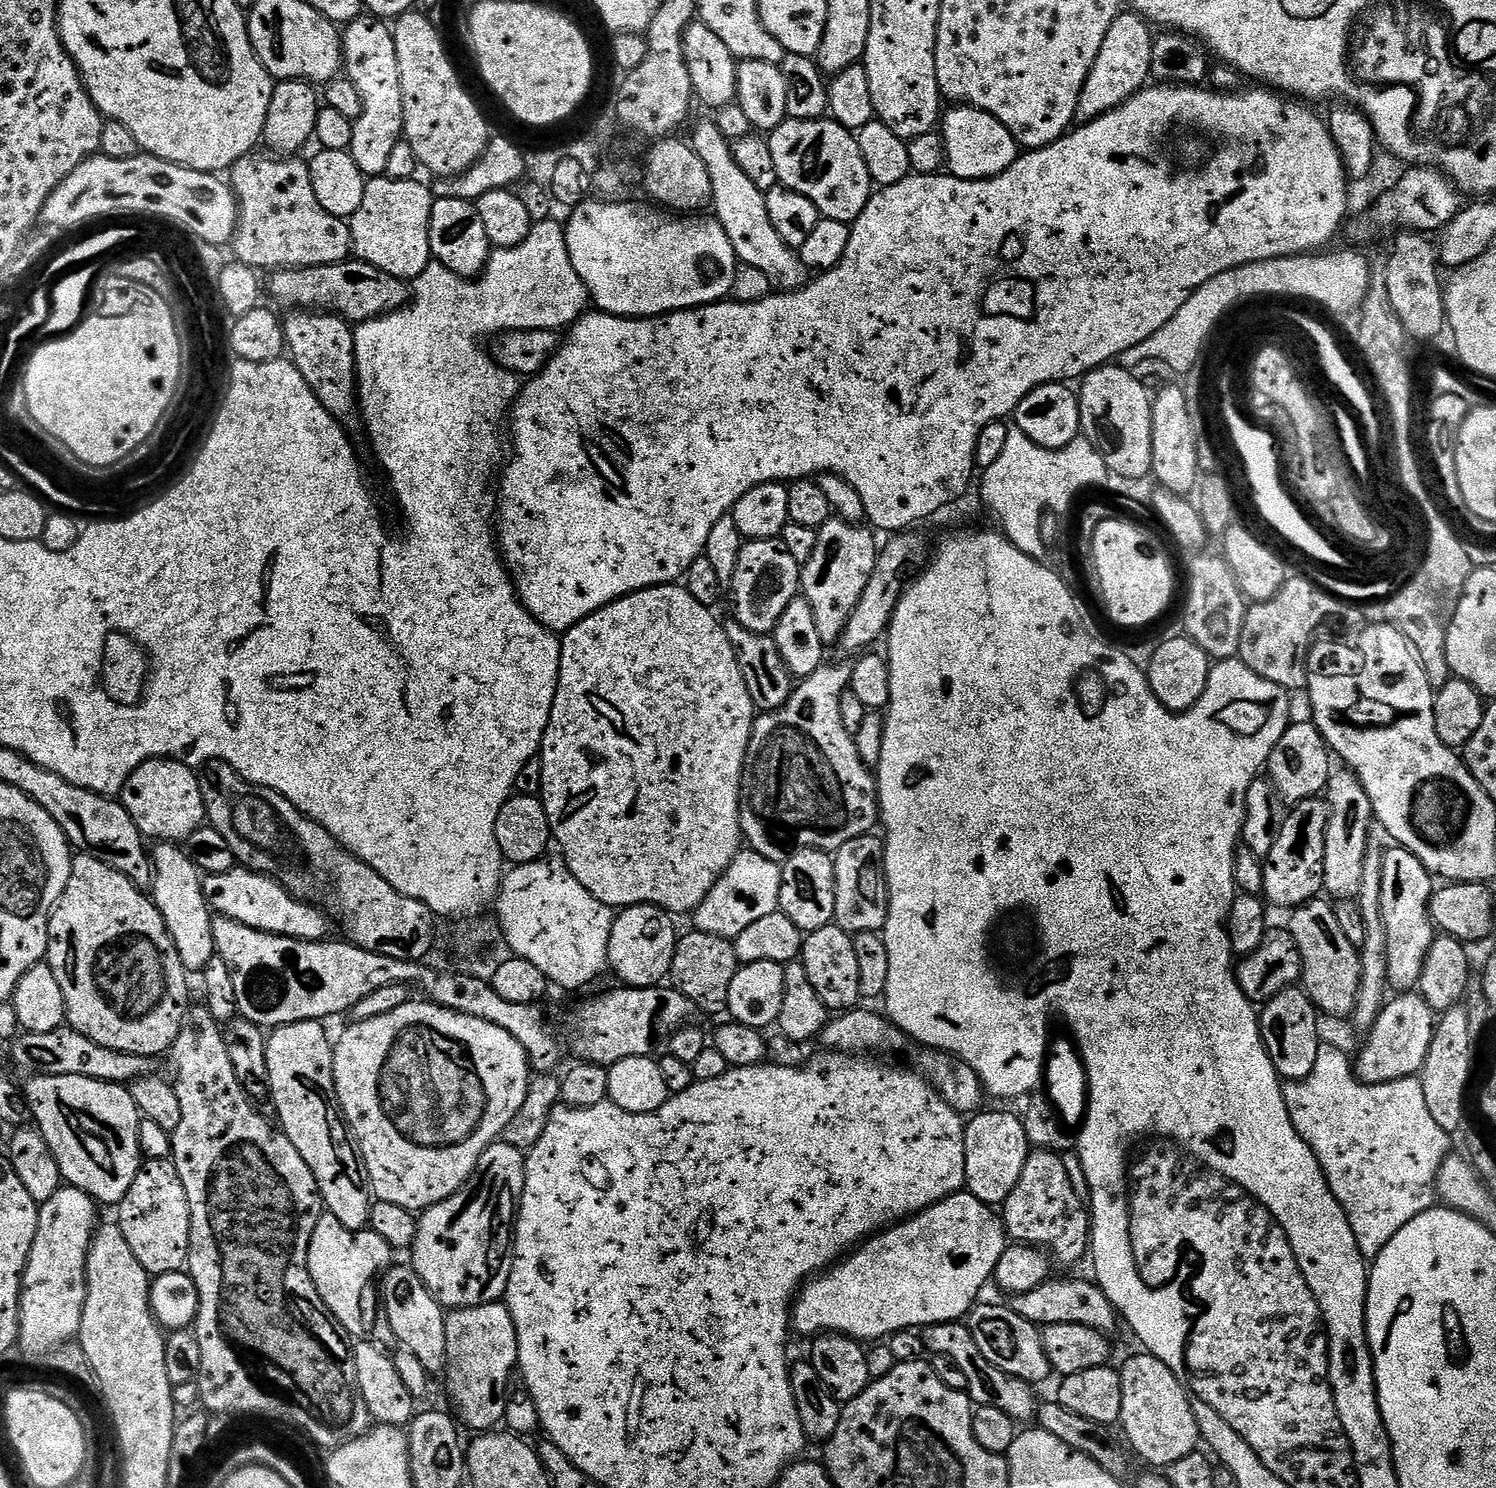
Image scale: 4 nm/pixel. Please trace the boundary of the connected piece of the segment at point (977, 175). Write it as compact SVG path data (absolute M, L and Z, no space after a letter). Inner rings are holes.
M952 106L943 113L942 135L944 149L948 154L946 168L949 173L963 180L989 180L991 176L1002 174L1022 154L1016 139L998 118L986 114L981 108Z

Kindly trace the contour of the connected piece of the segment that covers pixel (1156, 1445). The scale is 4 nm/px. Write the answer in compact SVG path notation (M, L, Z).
M1132 1354L1125 1360L1128 1361L1122 1366L1119 1365L1118 1368L1122 1382L1122 1414L1118 1424L1119 1427L1124 1427L1125 1437L1123 1436L1123 1439L1135 1455L1137 1452L1146 1463L1156 1467L1153 1469L1165 1470L1172 1463L1197 1451L1198 1445L1201 1443L1189 1389L1182 1383L1181 1377L1176 1376L1174 1370L1170 1370L1170 1366L1166 1366L1166 1362L1162 1362L1158 1358L1147 1354Z

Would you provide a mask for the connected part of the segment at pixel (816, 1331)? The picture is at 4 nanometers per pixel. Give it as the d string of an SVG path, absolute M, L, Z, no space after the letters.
M961 1190L948 1196L944 1200L939 1200L936 1204L931 1204L929 1208L922 1212L917 1212L915 1216L910 1216L906 1220L899 1221L881 1231L879 1234L865 1239L851 1254L845 1255L839 1262L831 1265L827 1270L819 1273L815 1278L809 1279L801 1287L794 1303L790 1309L790 1324L807 1338L815 1338L821 1334L839 1334L850 1336L857 1342L880 1342L891 1337L893 1332L906 1332L909 1330L923 1330L929 1324L951 1324L960 1322L972 1311L974 1305L981 1299L980 1287L984 1283L993 1279L998 1262L1002 1258L1006 1247L1006 1233L1004 1222L999 1215L996 1216L989 1205L983 1204L973 1192Z

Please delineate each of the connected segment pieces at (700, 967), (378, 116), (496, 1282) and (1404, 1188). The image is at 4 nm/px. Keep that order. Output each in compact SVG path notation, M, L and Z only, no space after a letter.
M689 930L676 941L672 970L671 987L677 988L692 1003L693 1009L709 1012L716 1016L727 1013L730 998L730 982L734 982L734 974L739 970L740 959L736 956L735 943L726 938L718 938L714 934Z
M362 14L357 20L351 20L342 32L342 68L362 98L362 114L354 122L350 151L365 178L384 175L390 153L404 134L404 99L398 54L393 29L384 24L387 23L383 19Z
M503 1142L491 1144L484 1151L482 1158L478 1158L478 1166L474 1166L474 1170L470 1174L470 1178L461 1188L456 1191L450 1198L446 1198L442 1202L438 1202L434 1206L424 1209L419 1213L416 1221L416 1241L412 1243L410 1249L410 1267L416 1271L418 1278L422 1278L422 1282L426 1286L426 1290L430 1290L430 1294L440 1303L441 1308L451 1310L453 1308L469 1308L470 1306L482 1306L483 1304L497 1303L508 1291L508 1271L512 1268L510 1259L510 1245L513 1243L514 1236L510 1229L513 1227L516 1214L518 1211L518 1197L524 1192L524 1161L525 1153L519 1148L510 1146Z
M1321 1043L1314 1070L1301 1080L1283 1085L1286 1110L1294 1130L1314 1152L1334 1198L1346 1212L1350 1230L1358 1242L1358 1250L1365 1261L1375 1260L1386 1242L1418 1214L1433 1207L1436 1195L1436 1175L1442 1162L1453 1151L1453 1137L1430 1115L1426 1094L1419 1075L1398 1078L1394 1082L1364 1084L1357 1080L1353 1061L1336 1044Z

